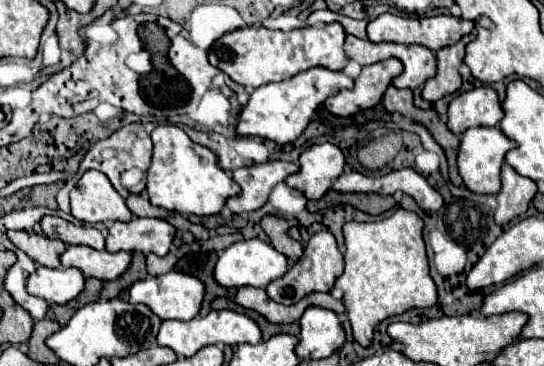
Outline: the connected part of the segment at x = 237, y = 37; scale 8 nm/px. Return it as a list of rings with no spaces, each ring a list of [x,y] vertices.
[[[338,22],[326,24],[322,28],[308,26],[308,28],[288,30],[288,32],[270,30],[264,26],[246,26],[220,36],[212,44],[208,52],[208,60],[212,66],[228,74],[234,82],[246,88],[258,88],[262,84],[292,78],[294,74],[314,66],[324,66],[328,70],[342,70],[348,60],[342,48],[344,38],[346,38],[344,28]]]

